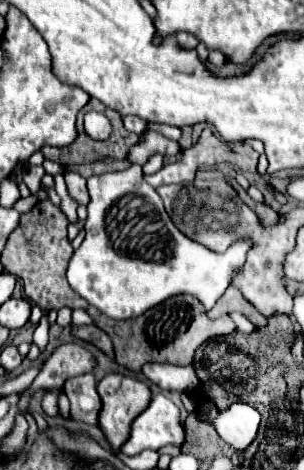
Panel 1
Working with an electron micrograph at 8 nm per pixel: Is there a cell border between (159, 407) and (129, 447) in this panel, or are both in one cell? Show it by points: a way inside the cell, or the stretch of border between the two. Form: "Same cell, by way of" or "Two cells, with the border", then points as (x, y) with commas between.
Same cell, by way of (144, 430)

